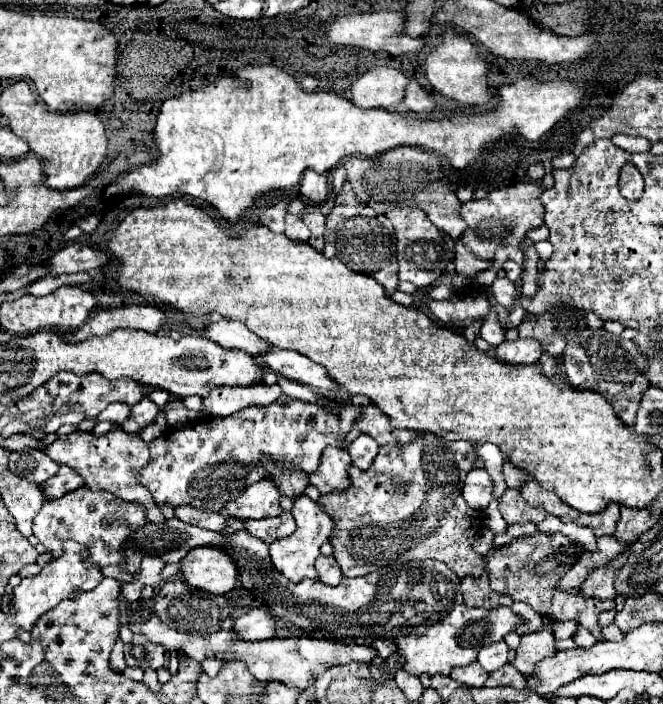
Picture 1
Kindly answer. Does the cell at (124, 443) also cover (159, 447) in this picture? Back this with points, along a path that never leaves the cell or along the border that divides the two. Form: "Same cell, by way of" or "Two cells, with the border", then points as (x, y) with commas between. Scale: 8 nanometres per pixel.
Two cells, with the border (149, 443), (150, 461), (148, 465), (145, 465), (139, 471), (139, 481), (143, 483), (145, 489), (150, 491), (154, 502), (161, 508)

